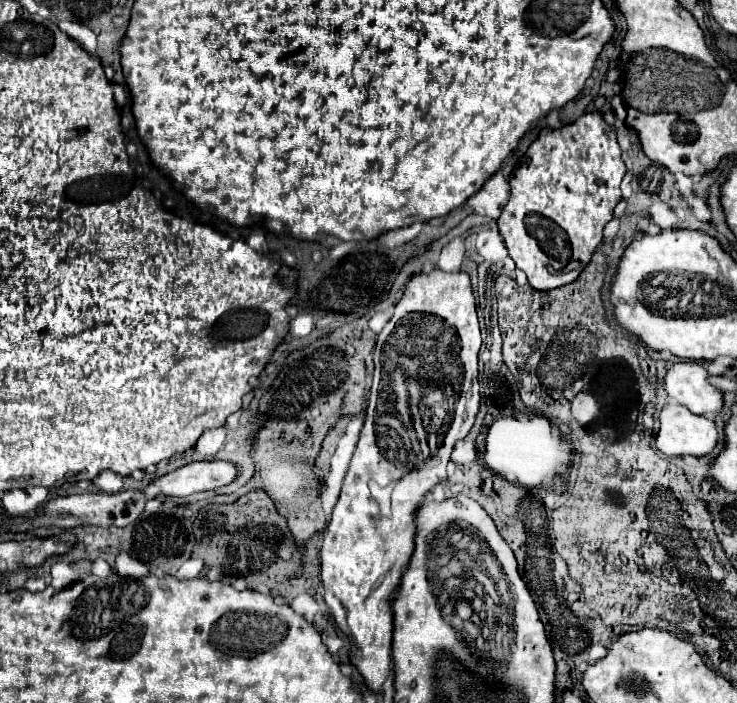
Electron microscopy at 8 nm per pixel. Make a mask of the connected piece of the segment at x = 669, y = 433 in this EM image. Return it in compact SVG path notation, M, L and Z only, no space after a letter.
M666 405L660 413L660 431L656 447L662 455L694 455L704 457L712 453L718 443L718 431L712 419L694 415L682 405Z

